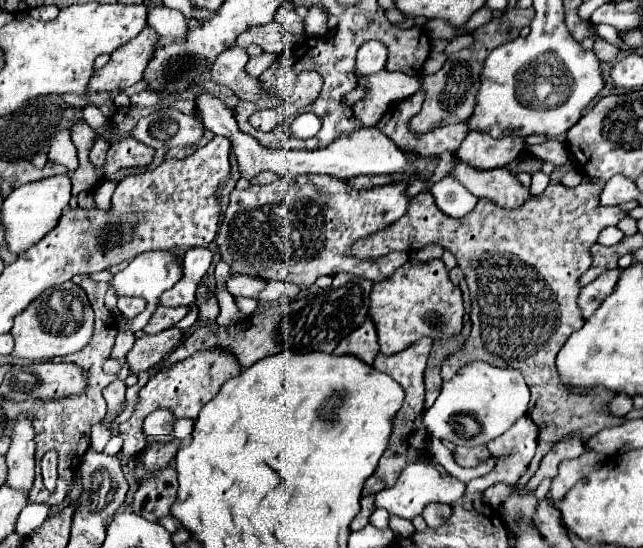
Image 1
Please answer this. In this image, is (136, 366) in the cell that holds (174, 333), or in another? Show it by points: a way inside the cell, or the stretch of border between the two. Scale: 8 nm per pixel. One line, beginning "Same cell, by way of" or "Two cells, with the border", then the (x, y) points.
Same cell, by way of (147, 340), (135, 356)

